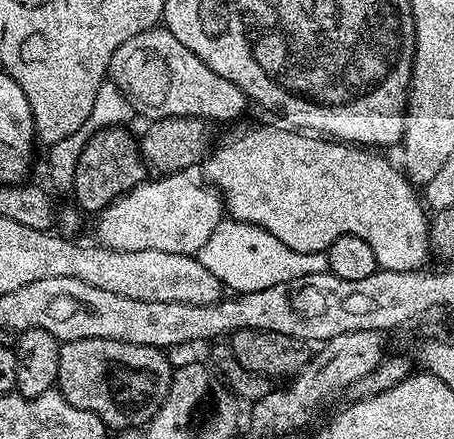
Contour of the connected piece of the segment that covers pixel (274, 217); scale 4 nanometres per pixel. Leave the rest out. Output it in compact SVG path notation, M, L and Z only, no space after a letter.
M244 122L229 126L232 128L221 137L216 148L211 148L206 159L207 182L223 199L231 218L266 229L266 233L278 237L282 245L290 245L290 249L298 253L327 252L331 244L339 238L353 235L370 245L383 270L419 271L427 264L424 262L430 259L430 215L417 188L397 164L395 167L394 164L387 163L380 156L383 154L360 145L349 145L328 137L301 133L284 125L263 127L260 123Z

